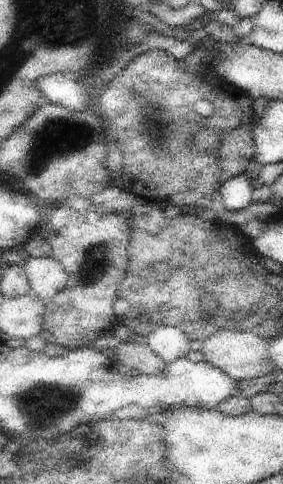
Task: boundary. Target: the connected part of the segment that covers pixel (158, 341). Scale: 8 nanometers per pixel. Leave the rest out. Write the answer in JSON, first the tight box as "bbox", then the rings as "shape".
{"bbox":[146,325,192,366],"shape":[[[171,325],[154,327],[146,342],[167,366],[178,358],[187,357],[192,348],[186,334],[180,328]]]}

